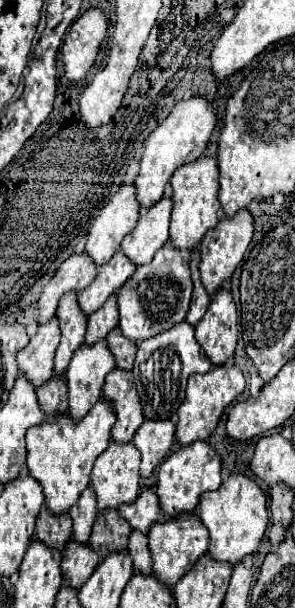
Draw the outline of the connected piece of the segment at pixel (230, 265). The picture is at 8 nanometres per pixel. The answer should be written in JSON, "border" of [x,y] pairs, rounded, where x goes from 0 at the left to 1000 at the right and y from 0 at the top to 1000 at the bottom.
{"border":[[[837,342],[803,345],[797,355],[756,355],[729,375],[715,375],[695,391],[681,395],[681,464],[702,474],[702,480],[722,487],[729,477],[742,477],[756,470],[756,464],[769,457],[783,457],[790,444],[803,441],[803,434],[824,428],[837,405],[851,398],[858,388],[858,355]]]}

